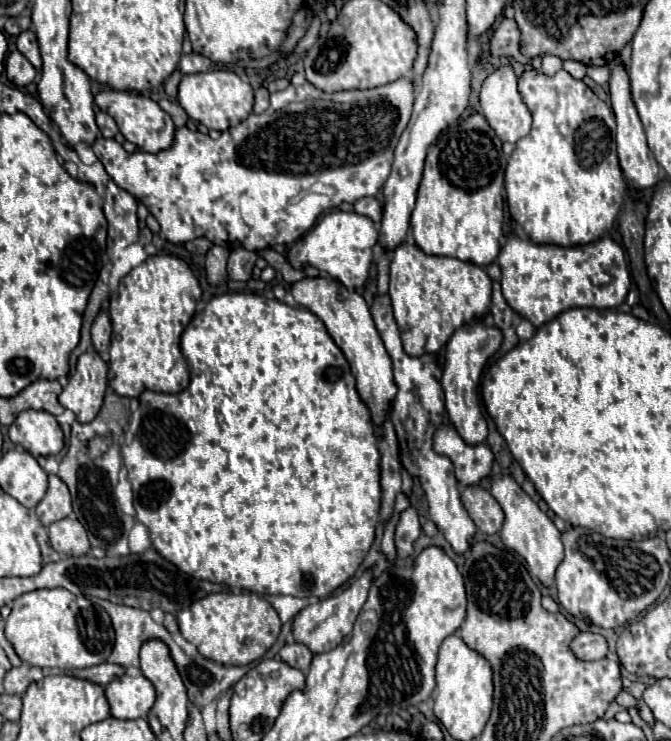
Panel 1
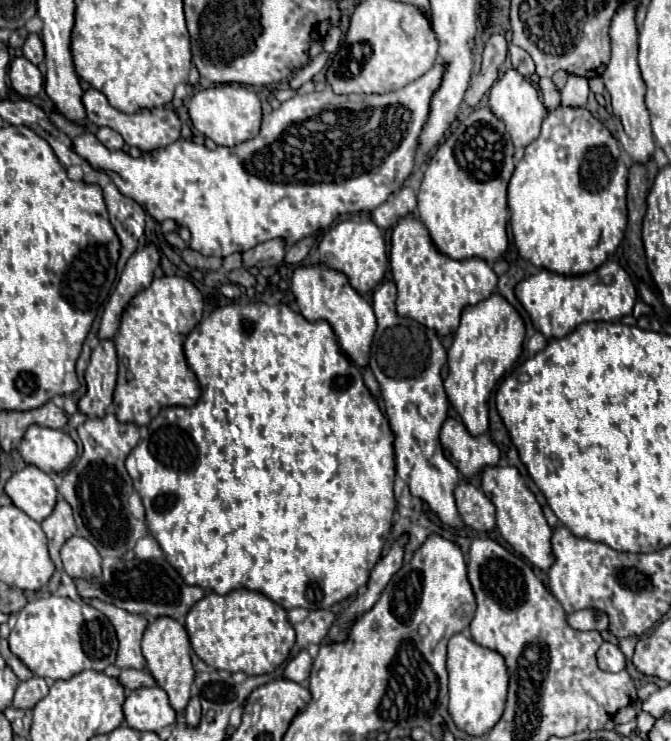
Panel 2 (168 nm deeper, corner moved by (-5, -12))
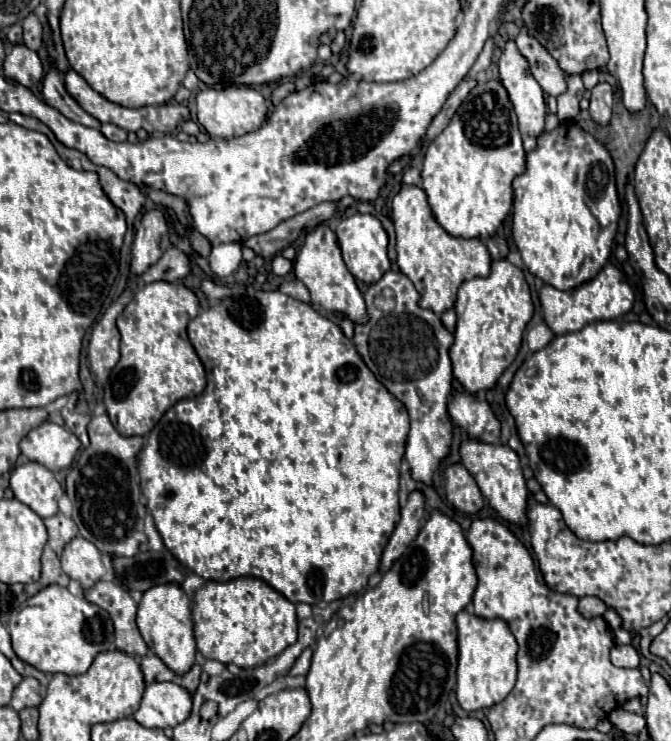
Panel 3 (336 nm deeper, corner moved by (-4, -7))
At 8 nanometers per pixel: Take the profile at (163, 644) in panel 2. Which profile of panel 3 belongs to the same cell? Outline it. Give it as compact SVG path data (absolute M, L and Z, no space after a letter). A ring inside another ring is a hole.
M177 583L153 585L143 593L143 599L137 607L137 625L149 649L155 651L155 655L161 657L167 667L171 667L177 675L183 675L191 669L191 665L195 663L197 649L189 609L189 595Z

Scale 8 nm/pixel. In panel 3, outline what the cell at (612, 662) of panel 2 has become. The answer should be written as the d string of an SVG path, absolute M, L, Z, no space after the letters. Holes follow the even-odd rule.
M615 645L611 649L611 663L615 667L639 667L639 651L633 645Z

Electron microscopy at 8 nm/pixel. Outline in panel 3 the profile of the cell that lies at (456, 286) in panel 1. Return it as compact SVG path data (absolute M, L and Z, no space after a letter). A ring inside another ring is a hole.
M401 185L391 205L393 227L397 233L397 265L415 283L421 295L419 305L443 313L453 307L457 289L463 281L487 277L491 269L491 255L485 243L477 237L463 239L449 235L433 217L427 203L427 193L417 185Z

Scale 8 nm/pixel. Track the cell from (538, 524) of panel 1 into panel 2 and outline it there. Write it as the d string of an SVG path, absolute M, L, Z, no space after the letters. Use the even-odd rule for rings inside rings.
M512 466L486 468L482 472L482 492L496 506L496 526L498 526L502 538L518 554L522 554L530 564L548 572L550 566L556 562L556 558L552 554L552 542L550 542L552 540L552 528L548 526L544 512L540 508L540 504L536 502L536 496L526 488L520 472Z

